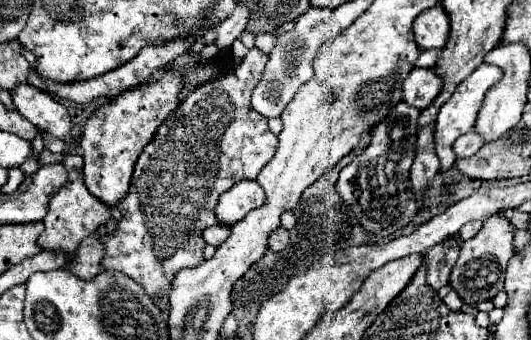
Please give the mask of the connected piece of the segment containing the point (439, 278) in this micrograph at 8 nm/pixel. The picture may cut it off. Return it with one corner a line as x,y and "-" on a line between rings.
459,240
441,242
425,254
427,260
427,284
437,292
449,284
449,274
459,256

